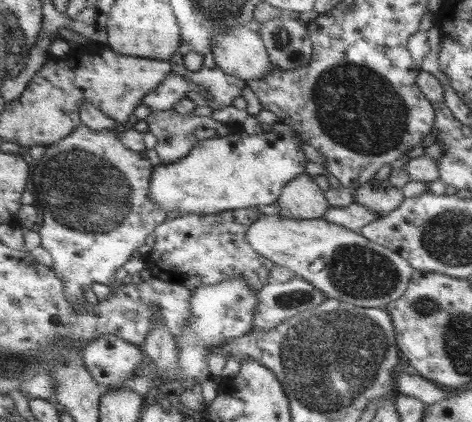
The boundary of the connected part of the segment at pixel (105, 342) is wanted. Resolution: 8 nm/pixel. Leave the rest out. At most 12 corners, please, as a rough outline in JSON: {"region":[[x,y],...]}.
{"region":[[115,334],[86,344],[82,357],[105,388],[130,379],[146,359]]}

